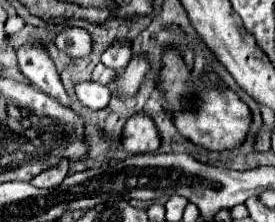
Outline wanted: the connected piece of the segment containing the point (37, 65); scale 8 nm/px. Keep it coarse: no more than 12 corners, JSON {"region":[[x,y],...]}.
{"region":[[18,49],[18,69],[42,93],[72,103],[48,51]]}

